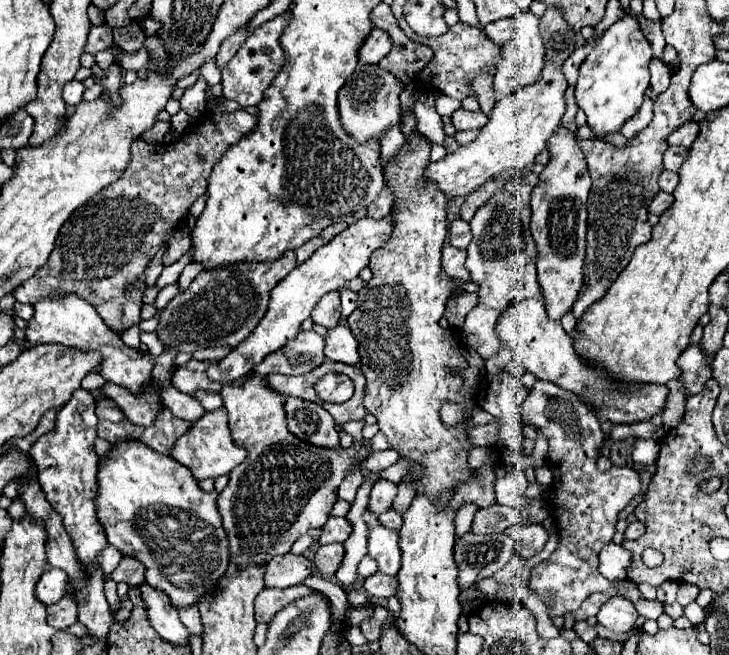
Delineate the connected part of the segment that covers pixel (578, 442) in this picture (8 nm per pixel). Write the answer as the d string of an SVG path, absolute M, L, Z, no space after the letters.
M544 380L534 382L534 386L532 386L532 390L530 390L530 394L524 402L524 418L528 418L528 422L548 438L548 466L552 468L552 476L554 476L552 488L554 490L550 490L552 498L546 500L546 508L548 508L548 512L554 518L556 528L558 528L558 546L546 560L542 560L536 568L530 570L528 588L532 592L536 592L542 598L542 602L548 606L550 618L564 616L568 612L578 610L580 604L590 594L608 592L610 588L616 588L620 596L624 596L626 600L630 600L636 606L640 616L656 620L664 610L664 606L658 600L646 600L640 594L640 590L636 588L634 582L620 582L620 586L618 586L618 582L610 582L598 572L598 554L612 540L612 536L616 532L618 514L640 492L638 472L634 468L612 468L610 470L612 474L598 470L596 460L598 460L598 454L600 454L600 446L604 442L604 434L600 430L598 416L590 414L590 408L584 402L580 402L572 392L562 390L560 386L556 386L552 382L544 382Z

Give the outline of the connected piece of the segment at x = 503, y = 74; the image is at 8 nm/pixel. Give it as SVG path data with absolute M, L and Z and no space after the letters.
M516 14L512 18L512 30L514 38L502 46L500 60L496 62L496 78L494 78L494 100L502 100L508 94L514 94L516 90L522 90L524 86L538 82L540 72L544 68L544 44L542 36L538 32L538 16L534 14Z

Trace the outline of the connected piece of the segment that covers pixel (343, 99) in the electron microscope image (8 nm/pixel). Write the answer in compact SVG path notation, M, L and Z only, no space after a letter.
M358 66L338 94L338 114L344 130L360 144L368 140L380 142L384 134L400 122L396 120L400 118L400 92L402 84L390 72L380 66Z

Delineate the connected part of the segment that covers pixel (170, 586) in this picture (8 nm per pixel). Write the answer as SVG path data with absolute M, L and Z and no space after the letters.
M118 442L116 446L112 446L110 454L100 460L100 470L98 470L98 496L96 496L96 514L98 514L98 520L100 524L104 526L104 530L108 532L108 542L112 546L116 546L124 556L134 556L138 558L144 566L146 566L146 582L158 590L164 590L172 604L176 608L186 608L186 606L192 606L196 604L196 594L206 594L206 590L216 590L216 584L218 580L224 576L226 572L226 566L228 566L228 560L230 560L230 552L228 552L228 538L224 534L224 528L222 528L222 518L218 514L218 504L216 504L216 496L218 492L202 492L200 486L198 486L198 480L192 476L192 472L178 464L174 458L166 456L166 454L158 454L154 452L152 448L140 444L140 442Z

